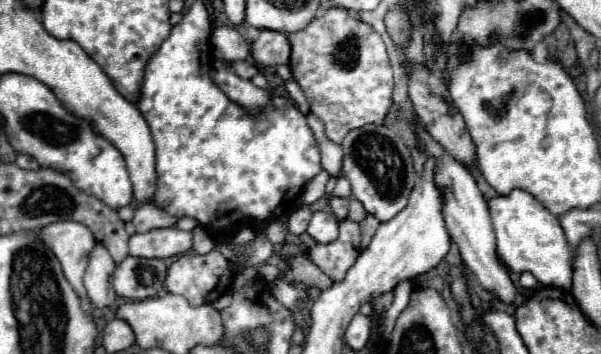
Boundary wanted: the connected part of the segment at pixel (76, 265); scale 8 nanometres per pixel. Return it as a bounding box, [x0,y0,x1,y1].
[40,221,96,301]

